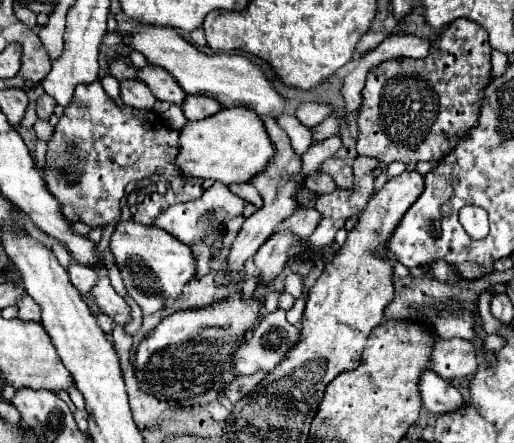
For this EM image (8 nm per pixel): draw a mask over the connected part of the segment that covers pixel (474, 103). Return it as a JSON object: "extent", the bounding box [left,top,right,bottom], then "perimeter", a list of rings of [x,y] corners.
{"extent":[357,18,491,166],"perimeter":[[[465,18],[449,24],[437,40],[429,46],[429,56],[421,60],[413,58],[397,58],[385,60],[375,70],[367,74],[365,88],[361,92],[361,106],[357,114],[357,154],[373,156],[385,166],[391,162],[439,162],[447,152],[455,148],[455,144],[477,124],[479,108],[483,104],[483,88],[489,84],[491,76],[491,46],[487,40],[487,32]]]}

